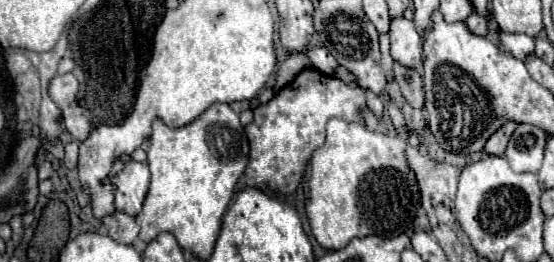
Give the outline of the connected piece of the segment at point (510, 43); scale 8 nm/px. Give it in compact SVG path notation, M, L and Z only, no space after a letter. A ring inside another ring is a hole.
M501 33L501 35L507 35L507 41L505 41L507 51L511 55L515 55L517 59L525 59L535 49L535 39L533 37L527 37L527 35L511 35L511 33Z

